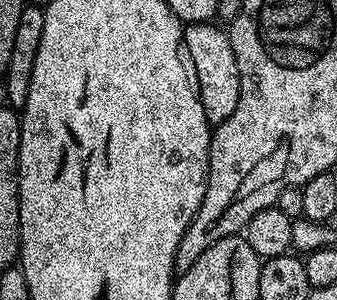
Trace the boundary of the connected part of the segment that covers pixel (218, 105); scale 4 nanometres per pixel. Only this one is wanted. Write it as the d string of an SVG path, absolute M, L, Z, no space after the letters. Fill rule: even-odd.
M194 22L183 30L183 50L191 63L203 108L211 124L223 122L232 116L241 99L241 65L237 63L228 33L220 28L213 22Z

